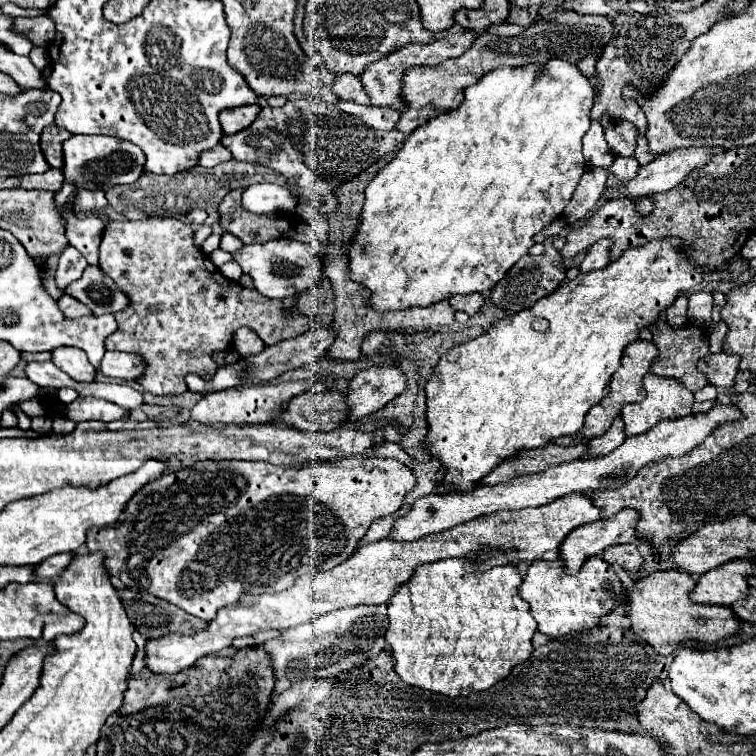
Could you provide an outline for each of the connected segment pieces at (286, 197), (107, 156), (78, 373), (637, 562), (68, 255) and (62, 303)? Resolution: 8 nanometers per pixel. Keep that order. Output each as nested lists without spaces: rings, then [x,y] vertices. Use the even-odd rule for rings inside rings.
[[[254,184],[242,192],[242,208],[254,214],[286,214],[296,216],[298,202],[290,190],[278,184]]]
[[[74,134],[64,142],[64,166],[62,174],[66,182],[72,182],[76,188],[84,184],[100,184],[106,188],[118,184],[130,184],[142,174],[144,156],[142,150],[126,140],[112,138],[112,136],[88,136],[88,134]]]
[[[60,346],[58,350],[52,350],[52,362],[78,382],[94,382],[96,370],[90,366],[84,350]]]
[[[622,544],[622,546],[610,546],[610,550],[600,554],[608,564],[618,564],[624,570],[638,570],[642,566],[642,554],[636,550],[634,544]]]
[[[68,246],[62,252],[60,264],[58,264],[58,270],[56,270],[56,284],[58,284],[58,288],[64,290],[70,282],[78,280],[86,266],[88,266],[86,258],[74,246]]]
[[[62,294],[62,298],[58,300],[58,308],[62,310],[62,314],[66,314],[66,318],[80,318],[84,314],[92,314],[90,310],[86,310],[86,306],[82,302],[78,302],[76,298]]]

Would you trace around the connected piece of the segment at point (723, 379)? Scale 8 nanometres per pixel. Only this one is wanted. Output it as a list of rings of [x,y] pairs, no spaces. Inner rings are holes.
[[[708,354],[698,362],[698,368],[708,376],[708,382],[718,388],[732,388],[740,358],[736,354]]]

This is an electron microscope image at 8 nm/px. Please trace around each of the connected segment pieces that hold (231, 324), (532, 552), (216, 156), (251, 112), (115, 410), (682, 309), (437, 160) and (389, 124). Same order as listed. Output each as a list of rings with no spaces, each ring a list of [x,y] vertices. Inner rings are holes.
[[[146,218],[134,222],[122,220],[106,224],[100,244],[100,268],[130,298],[128,306],[122,312],[114,314],[118,330],[106,338],[106,350],[136,352],[144,356],[148,368],[138,384],[142,384],[142,388],[150,390],[152,394],[168,396],[188,392],[184,380],[188,374],[214,376],[220,366],[214,362],[212,354],[232,350],[232,334],[242,326],[258,328],[264,344],[276,344],[288,338],[296,338],[310,330],[308,320],[294,310],[298,296],[270,300],[256,290],[242,288],[238,282],[224,278],[222,272],[210,262],[210,258],[204,252],[198,252],[192,226],[176,218]],[[286,308],[292,312],[292,318],[284,318]]]
[[[566,494],[550,504],[540,508],[522,508],[508,510],[498,514],[488,514],[486,518],[474,518],[474,522],[464,522],[462,526],[454,526],[454,530],[442,530],[438,534],[428,534],[424,538],[398,544],[378,540],[368,546],[358,548],[346,562],[334,566],[334,570],[318,572],[312,576],[296,578],[296,582],[282,592],[276,594],[242,594],[238,602],[228,604],[218,610],[216,618],[208,622],[208,626],[194,634],[166,634],[156,640],[146,642],[144,668],[152,674],[176,674],[188,666],[192,666],[198,658],[216,654],[222,648],[228,648],[234,638],[252,636],[260,630],[286,630],[292,626],[300,626],[320,618],[326,612],[338,608],[356,608],[356,606],[376,606],[390,600],[392,592],[398,584],[410,580],[414,568],[424,562],[436,562],[442,558],[462,558],[474,556],[480,544],[498,546],[506,554],[496,562],[486,562],[486,566],[516,562],[530,564],[538,558],[542,560],[558,560],[560,546],[564,538],[578,526],[596,522],[602,518],[602,510],[594,506],[594,500],[586,494]]]
[[[218,144],[212,150],[206,150],[206,154],[202,154],[202,158],[198,158],[198,166],[202,166],[202,168],[214,168],[220,162],[226,162],[230,158],[232,158],[232,154],[224,146]]]
[[[250,104],[250,106],[238,106],[234,110],[222,110],[222,114],[218,114],[218,120],[222,124],[224,134],[236,134],[238,130],[248,128],[256,116],[260,112],[258,104]]]
[[[78,396],[72,404],[68,404],[66,414],[74,422],[82,420],[102,420],[102,422],[112,422],[112,420],[122,420],[126,418],[126,410],[114,402],[106,402],[100,398],[82,398]]]
[[[678,296],[676,302],[670,304],[670,306],[666,308],[666,312],[664,312],[668,324],[672,324],[672,326],[676,326],[676,328],[682,326],[682,324],[684,324],[684,318],[688,318],[686,308],[688,308],[688,298],[686,298],[686,296]]]
[[[550,60],[542,66],[530,64],[520,68],[502,66],[484,74],[474,86],[466,88],[464,102],[458,110],[450,110],[450,114],[436,114],[430,122],[418,126],[414,134],[408,136],[404,146],[396,152],[396,156],[374,176],[374,180],[366,188],[366,202],[358,226],[358,234],[354,244],[350,246],[350,278],[354,282],[362,282],[366,288],[374,292],[370,304],[382,310],[404,310],[412,306],[430,306],[440,302],[442,298],[450,298],[454,294],[472,294],[472,292],[490,292],[504,274],[518,262],[518,258],[526,256],[530,246],[534,244],[532,236],[552,224],[570,202],[572,192],[576,190],[580,176],[586,170],[586,160],[582,156],[582,136],[590,128],[590,110],[594,106],[596,88],[590,78],[586,78],[576,64],[566,60]]]
[[[338,102],[336,104],[342,112],[358,116],[360,120],[364,120],[368,126],[376,128],[376,130],[392,130],[398,122],[398,112],[394,108],[384,108],[384,106],[362,106],[356,102]]]

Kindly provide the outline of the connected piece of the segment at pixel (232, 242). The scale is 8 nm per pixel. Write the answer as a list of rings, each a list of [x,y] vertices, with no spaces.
[[[222,234],[220,238],[220,248],[222,250],[228,250],[228,252],[234,252],[234,250],[240,250],[244,244],[240,238],[234,238],[234,234]]]

